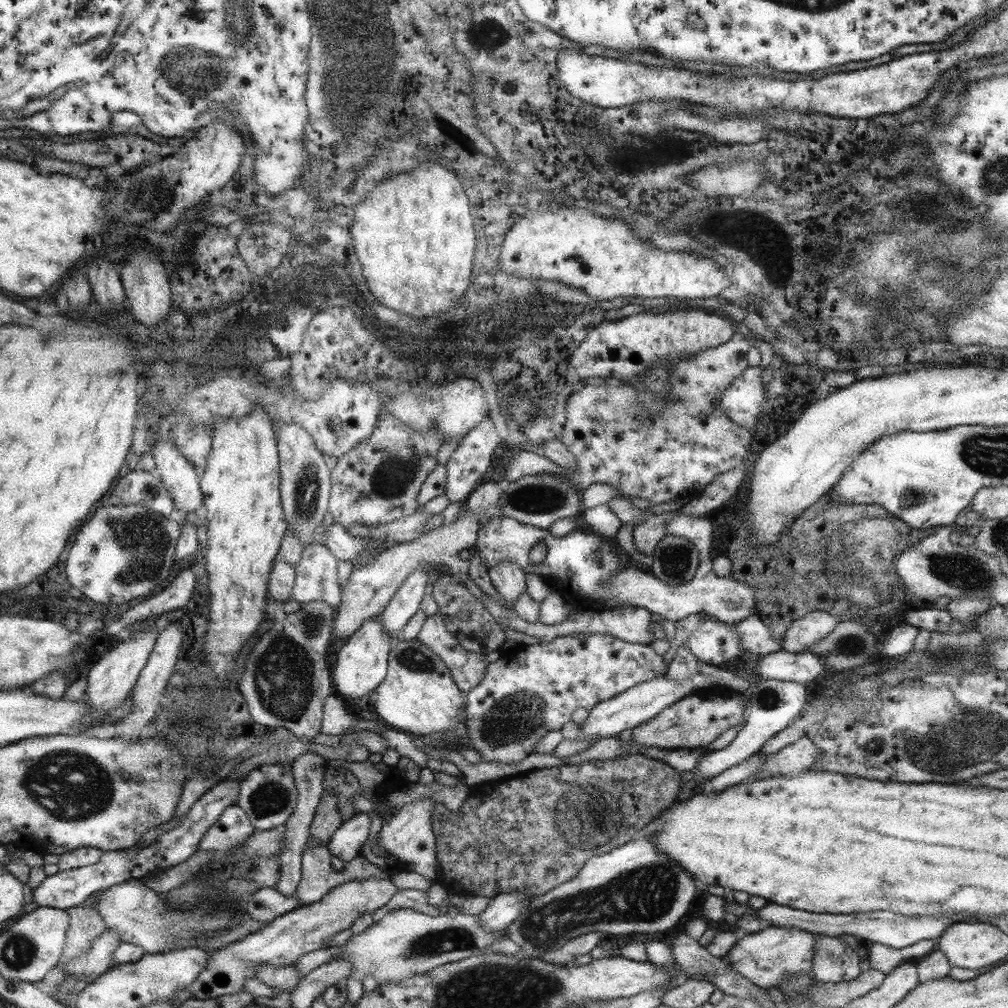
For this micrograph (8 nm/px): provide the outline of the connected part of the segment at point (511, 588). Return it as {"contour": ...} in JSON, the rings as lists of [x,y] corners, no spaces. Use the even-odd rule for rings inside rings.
{"contour":[[[508,560],[489,568],[489,575],[492,586],[508,604],[516,604],[516,600],[520,600],[527,590],[524,570],[518,564],[510,564]]]}

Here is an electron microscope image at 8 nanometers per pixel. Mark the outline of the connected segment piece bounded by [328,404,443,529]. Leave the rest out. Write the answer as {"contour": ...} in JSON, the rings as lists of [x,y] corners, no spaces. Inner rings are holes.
{"contour":[[[381,404],[374,434],[360,441],[348,454],[338,457],[332,469],[334,486],[328,510],[334,522],[345,529],[352,524],[374,528],[416,513],[416,494],[438,464],[436,456],[442,446],[442,435],[434,429],[416,432],[390,411],[382,409]]]}

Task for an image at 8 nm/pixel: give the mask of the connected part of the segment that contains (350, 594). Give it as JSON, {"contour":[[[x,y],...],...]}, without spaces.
{"contour":[[[470,510],[464,516],[454,520],[454,523],[444,523],[442,527],[424,533],[420,538],[406,544],[389,546],[384,552],[376,556],[374,562],[364,567],[354,569],[347,578],[348,582],[341,586],[343,598],[336,607],[336,615],[333,622],[333,638],[344,640],[349,638],[373,616],[382,615],[384,609],[394,599],[396,592],[402,587],[404,579],[416,568],[426,566],[444,566],[448,574],[452,575],[456,582],[461,583],[468,575],[470,566],[460,558],[460,552],[470,550],[478,543],[480,532],[480,520],[472,515]]]}

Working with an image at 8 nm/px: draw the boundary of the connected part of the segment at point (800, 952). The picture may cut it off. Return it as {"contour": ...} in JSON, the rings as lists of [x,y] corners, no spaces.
{"contour":[[[770,926],[755,933],[738,935],[737,943],[723,959],[739,972],[740,976],[747,977],[752,984],[759,985],[761,989],[769,989],[783,982],[788,973],[812,972],[813,944],[818,935],[820,934],[792,926]]]}

